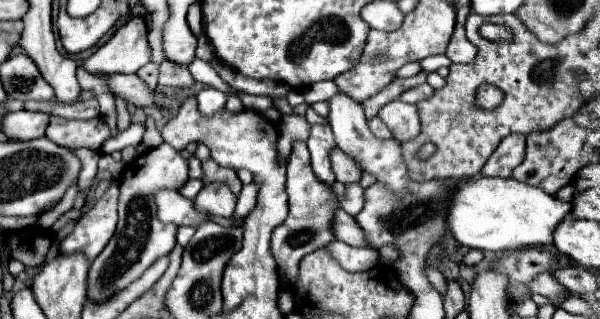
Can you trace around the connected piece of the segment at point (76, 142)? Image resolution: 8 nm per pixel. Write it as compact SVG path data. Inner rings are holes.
M49 116L49 126L47 126L47 138L53 142L67 146L71 150L77 148L89 148L89 150L99 150L101 144L111 136L109 126L101 116L93 120L69 120L63 116Z

